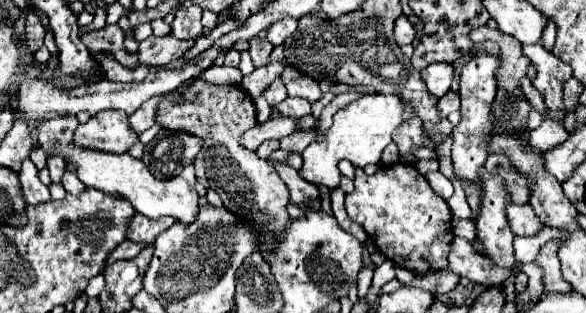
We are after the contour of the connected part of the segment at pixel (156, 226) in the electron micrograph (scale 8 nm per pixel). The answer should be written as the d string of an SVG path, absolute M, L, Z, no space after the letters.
M134 214L132 226L128 228L128 240L152 244L156 240L156 236L160 232L168 230L174 222L176 222L176 218L172 218L172 216L152 220L152 218L144 218L144 214Z

